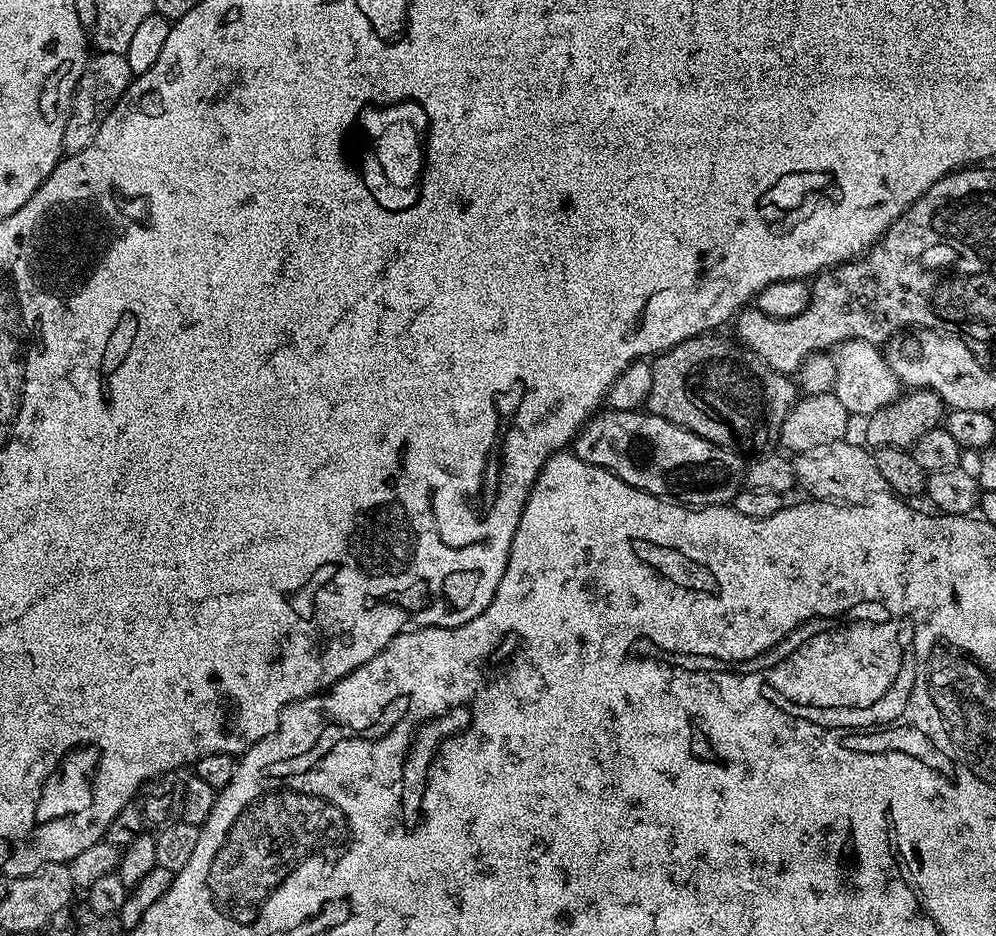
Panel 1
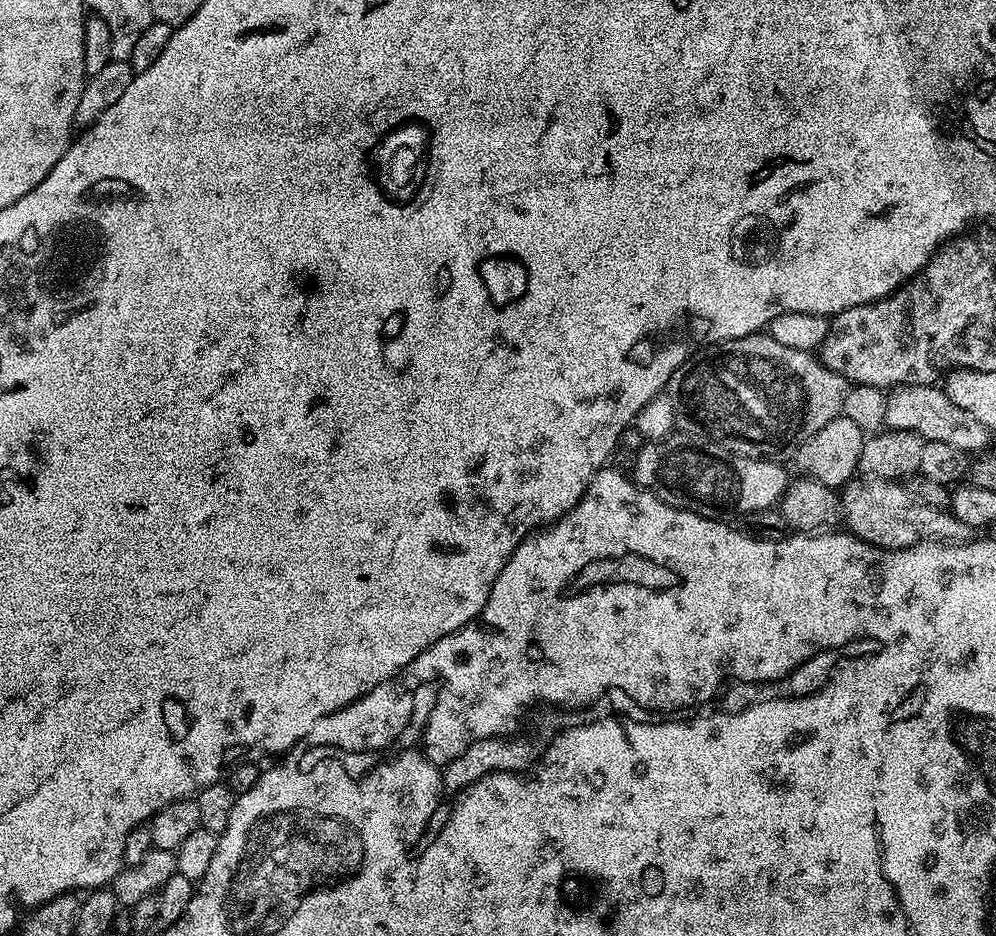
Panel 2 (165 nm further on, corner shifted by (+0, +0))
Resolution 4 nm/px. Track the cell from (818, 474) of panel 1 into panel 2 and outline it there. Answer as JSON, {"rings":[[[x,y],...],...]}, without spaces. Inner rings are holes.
{"rings":[[[864,478],[861,484],[852,482],[843,489],[842,509],[847,531],[874,544],[878,548],[911,548],[922,540],[945,542],[967,542],[973,539],[974,530],[966,526],[951,511],[931,508],[916,500],[903,483],[895,480]],[[848,522],[848,524],[847,524]]]}

